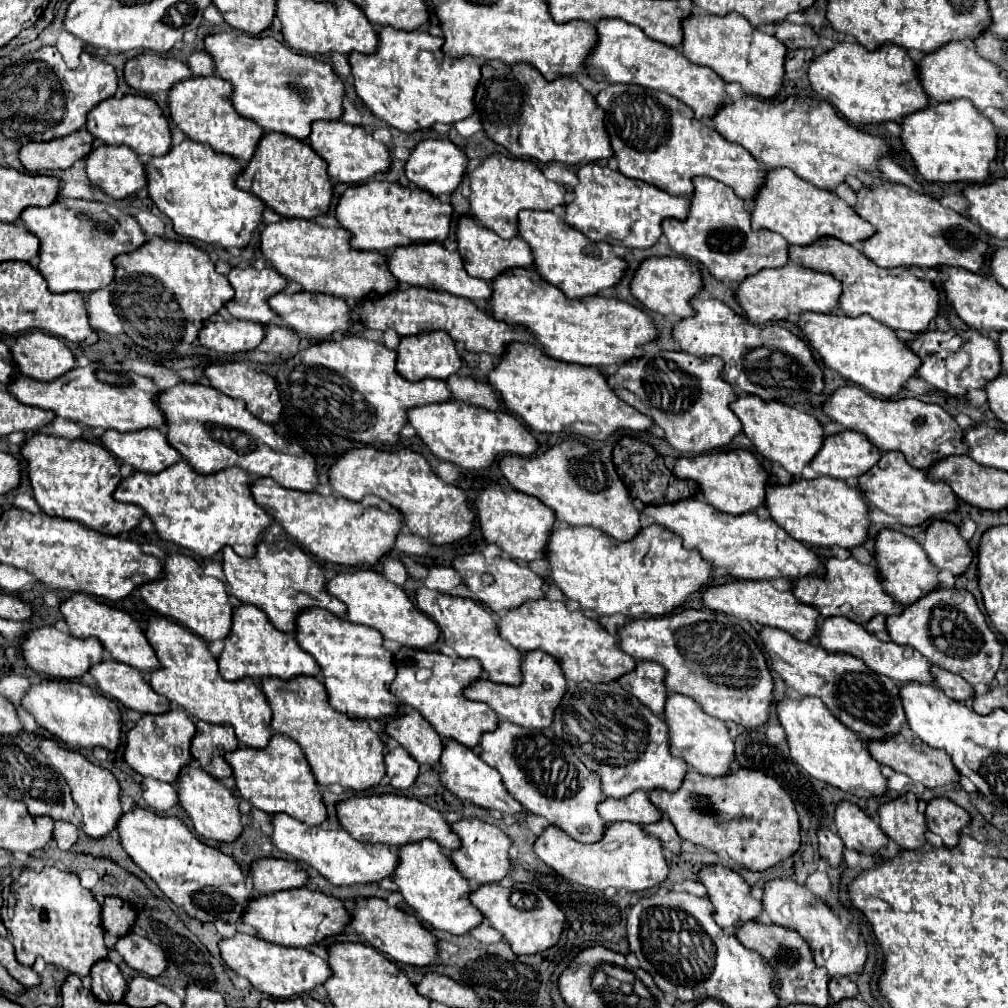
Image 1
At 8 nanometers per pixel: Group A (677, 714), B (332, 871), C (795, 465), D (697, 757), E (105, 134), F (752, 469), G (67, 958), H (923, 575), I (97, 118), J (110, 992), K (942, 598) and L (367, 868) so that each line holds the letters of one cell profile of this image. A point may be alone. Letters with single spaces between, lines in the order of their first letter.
A D
B L
C
E I
F
G
H
J
K

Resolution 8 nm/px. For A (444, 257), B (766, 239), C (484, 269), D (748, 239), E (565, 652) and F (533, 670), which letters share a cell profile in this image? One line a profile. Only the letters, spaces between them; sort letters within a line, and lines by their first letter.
A
B D
C
E
F

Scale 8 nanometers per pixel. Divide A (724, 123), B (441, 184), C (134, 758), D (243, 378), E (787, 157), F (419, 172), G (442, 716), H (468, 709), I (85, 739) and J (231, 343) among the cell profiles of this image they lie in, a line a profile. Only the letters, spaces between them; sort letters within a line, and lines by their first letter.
A E
B F
C
D
G H
I
J

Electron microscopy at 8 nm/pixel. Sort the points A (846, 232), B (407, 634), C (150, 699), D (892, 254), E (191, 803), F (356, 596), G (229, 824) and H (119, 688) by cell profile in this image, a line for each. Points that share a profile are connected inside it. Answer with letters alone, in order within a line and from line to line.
A
B F
C H
D
E G

